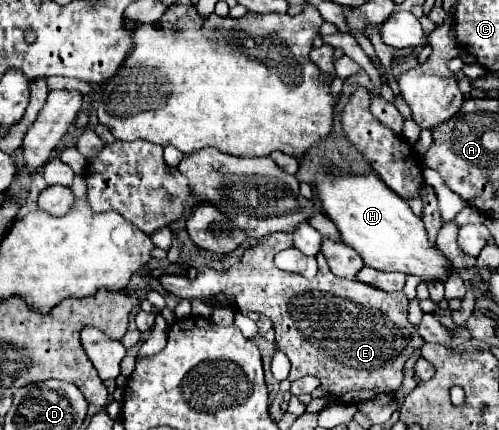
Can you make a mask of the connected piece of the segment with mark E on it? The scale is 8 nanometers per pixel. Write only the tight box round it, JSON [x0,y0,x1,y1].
[160,239,426,405]

